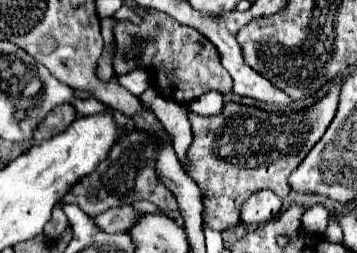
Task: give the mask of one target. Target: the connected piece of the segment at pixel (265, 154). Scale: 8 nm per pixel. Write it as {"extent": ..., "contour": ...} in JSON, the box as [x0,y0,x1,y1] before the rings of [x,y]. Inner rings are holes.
{"extent":[188,86,340,232],"contour":[[[332,86],[330,94],[322,102],[316,102],[310,110],[294,114],[294,116],[268,114],[264,110],[256,110],[250,106],[232,104],[232,102],[226,104],[222,108],[222,112],[216,116],[200,116],[200,114],[190,112],[190,124],[192,124],[192,134],[194,134],[194,142],[188,150],[188,158],[192,162],[190,176],[200,184],[200,188],[208,196],[206,198],[206,224],[210,228],[214,228],[218,232],[234,228],[240,222],[242,202],[258,190],[268,188],[274,194],[278,194],[280,198],[288,196],[288,192],[290,192],[288,178],[300,166],[300,162],[306,158],[310,148],[326,132],[326,126],[330,124],[330,120],[336,114],[336,108],[338,108],[338,94],[340,94],[340,86]]]}

